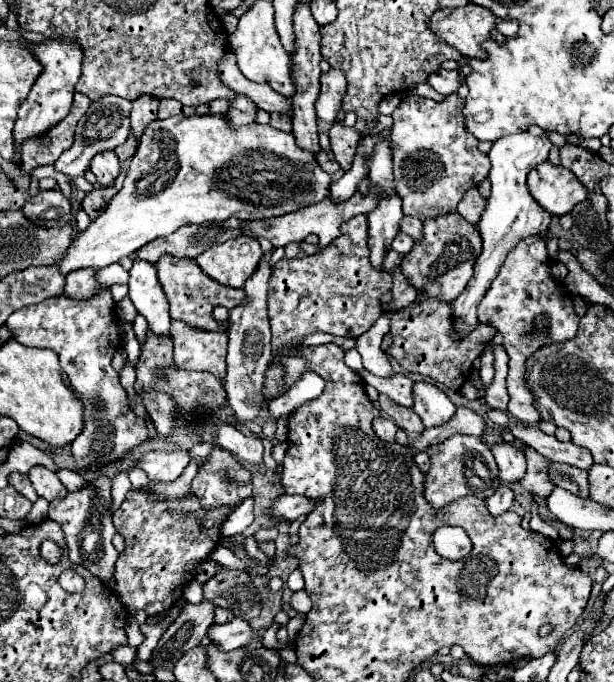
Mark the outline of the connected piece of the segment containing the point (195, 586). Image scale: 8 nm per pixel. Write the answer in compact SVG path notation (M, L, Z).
M192 580L186 588L184 588L183 597L188 601L192 602L192 604L198 604L203 600L203 585L197 582L196 580Z

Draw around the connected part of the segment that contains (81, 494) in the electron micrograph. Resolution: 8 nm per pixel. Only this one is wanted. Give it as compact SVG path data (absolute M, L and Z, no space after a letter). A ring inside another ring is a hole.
M102 476L98 480L92 480L88 486L54 500L48 512L48 518L58 522L66 536L70 560L74 564L82 564L100 580L110 580L114 576L114 562L118 558L118 552L112 546L112 534L116 528L112 524L110 508L112 508L112 482L106 476Z

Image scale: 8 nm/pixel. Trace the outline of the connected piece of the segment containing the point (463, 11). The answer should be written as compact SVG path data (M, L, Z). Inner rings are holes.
M476 4L462 8L444 8L430 18L432 32L438 34L446 44L458 48L468 58L488 58L482 48L484 40L490 40L490 32L496 28L496 16Z

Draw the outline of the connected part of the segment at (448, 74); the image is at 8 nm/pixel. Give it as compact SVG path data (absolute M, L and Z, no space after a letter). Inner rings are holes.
M440 68L436 74L428 78L430 86L440 94L452 94L460 86L460 70L444 70Z

